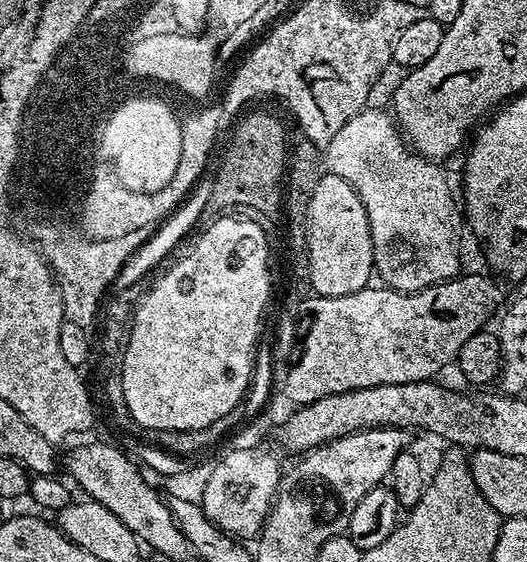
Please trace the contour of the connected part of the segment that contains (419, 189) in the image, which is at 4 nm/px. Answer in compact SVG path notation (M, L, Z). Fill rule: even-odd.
M374 106L366 107L359 114L355 114L347 122L347 126L343 126L343 130L339 130L339 134L335 134L335 138L331 138L331 146L328 153L324 157L324 167L328 169L332 175L343 178L350 184L359 194L359 198L363 202L363 206L367 210L367 222L371 230L371 238L373 239L373 262L375 265L376 275L381 276L380 283L395 289L397 292L418 292L421 288L429 288L433 284L442 284L445 280L455 280L462 275L461 260L457 257L457 220L459 224L459 204L453 201L453 192L449 189L449 180L445 177L445 172L441 169L440 163L426 160L425 157L417 155L412 151L407 143L404 135L399 131L394 117L388 111L380 112Z

